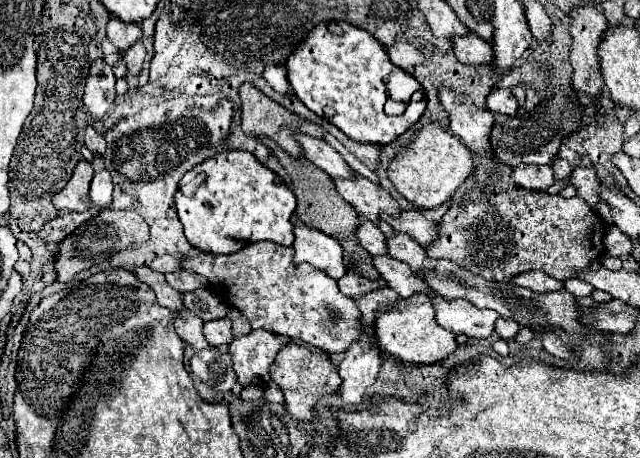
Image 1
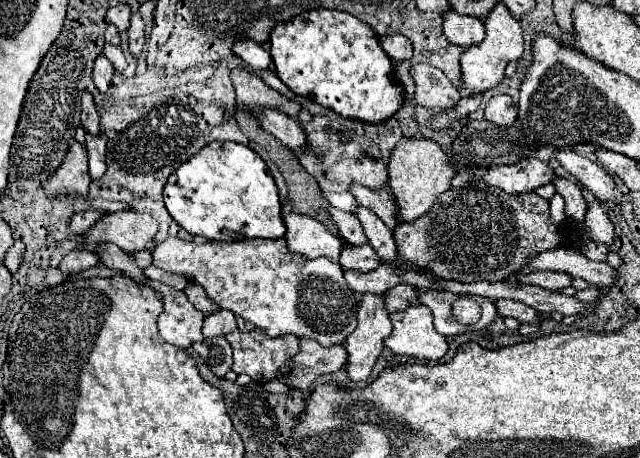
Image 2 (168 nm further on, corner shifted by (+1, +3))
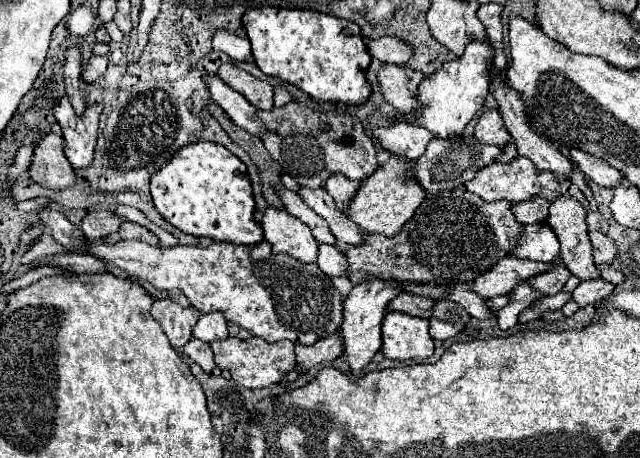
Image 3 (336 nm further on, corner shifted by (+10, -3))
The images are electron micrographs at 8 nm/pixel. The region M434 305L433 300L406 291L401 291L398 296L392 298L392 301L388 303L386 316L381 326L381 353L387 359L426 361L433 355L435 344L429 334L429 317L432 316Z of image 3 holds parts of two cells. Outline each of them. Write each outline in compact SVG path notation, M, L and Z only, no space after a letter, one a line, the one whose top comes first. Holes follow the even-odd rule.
M401 291L398 296L392 298L392 301L388 303L387 312L396 311L423 319L429 319L429 317L432 316L434 305L435 302L433 300Z
M389 311L384 316L381 334L381 353L387 359L426 361L435 351L429 334L429 319Z

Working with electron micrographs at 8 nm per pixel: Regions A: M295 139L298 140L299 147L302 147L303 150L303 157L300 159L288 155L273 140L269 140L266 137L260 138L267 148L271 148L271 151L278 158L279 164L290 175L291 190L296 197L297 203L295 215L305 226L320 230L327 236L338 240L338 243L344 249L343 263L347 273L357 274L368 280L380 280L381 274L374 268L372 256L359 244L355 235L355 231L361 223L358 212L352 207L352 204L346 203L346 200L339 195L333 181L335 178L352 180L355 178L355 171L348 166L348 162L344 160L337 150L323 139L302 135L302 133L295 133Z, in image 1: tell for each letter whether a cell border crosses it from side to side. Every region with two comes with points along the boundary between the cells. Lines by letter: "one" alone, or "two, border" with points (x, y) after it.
A: two, border (303, 157), (305, 156), (333, 178)

